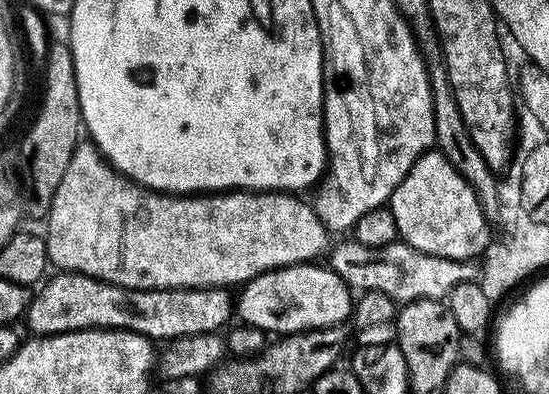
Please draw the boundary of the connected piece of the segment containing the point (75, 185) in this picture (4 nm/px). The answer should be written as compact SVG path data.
M84 140L77 145L70 156L70 164L66 164L66 172L62 176L62 184L58 184L58 192L54 192L54 200L49 208L48 221L48 261L60 272L70 274L85 274L115 286L125 286L131 290L179 290L181 288L199 288L202 286L219 286L221 288L239 287L251 278L257 278L268 270L279 270L281 266L298 266L311 263L320 253L323 255L329 249L330 232L322 224L315 209L303 202L303 197L292 192L277 192L275 190L230 190L227 192L197 192L191 196L177 196L159 190L149 190L148 187L133 182L126 174L120 173L104 155L96 149L91 141Z

